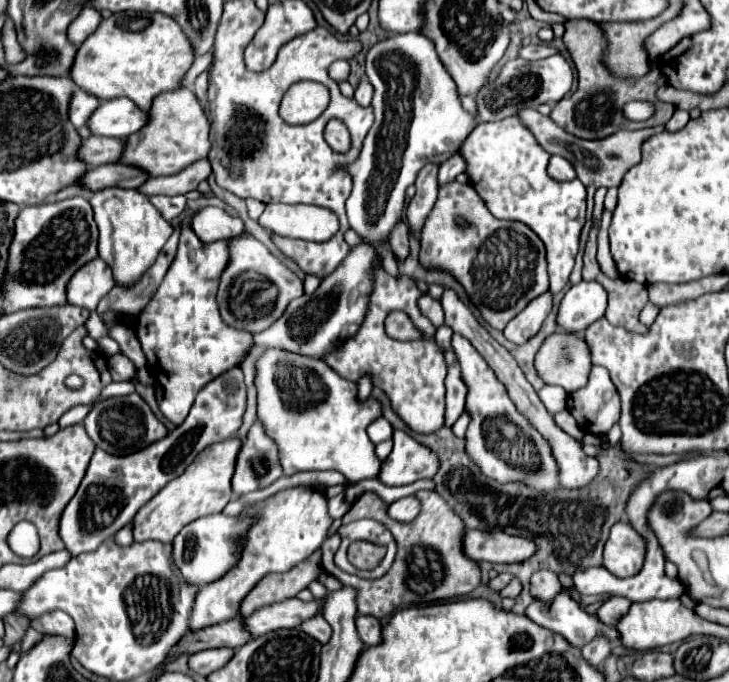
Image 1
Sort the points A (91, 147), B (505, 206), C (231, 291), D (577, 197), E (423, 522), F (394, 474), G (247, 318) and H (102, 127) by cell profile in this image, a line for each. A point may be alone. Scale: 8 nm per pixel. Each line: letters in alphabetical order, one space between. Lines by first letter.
A
B D
C G
E
F
H

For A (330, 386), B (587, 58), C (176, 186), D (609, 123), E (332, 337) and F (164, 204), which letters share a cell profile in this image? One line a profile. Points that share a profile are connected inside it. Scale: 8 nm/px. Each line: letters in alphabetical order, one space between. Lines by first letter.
A
B D
C
E
F

